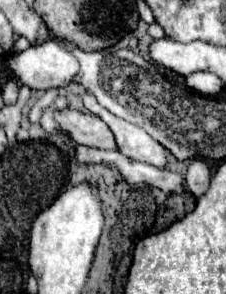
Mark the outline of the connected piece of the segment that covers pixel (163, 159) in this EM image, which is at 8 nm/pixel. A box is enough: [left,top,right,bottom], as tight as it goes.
[83,93,173,167]

